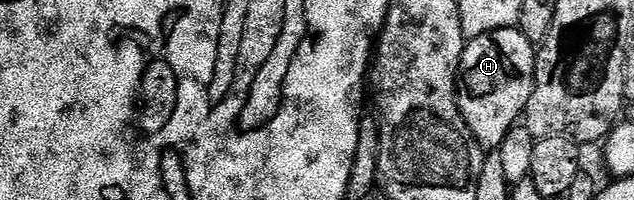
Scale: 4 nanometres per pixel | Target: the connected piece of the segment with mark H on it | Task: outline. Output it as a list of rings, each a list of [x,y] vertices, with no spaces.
[[[517,27],[472,38],[466,44],[457,74],[457,102],[471,135],[482,149],[500,150],[507,131],[522,120],[531,99],[536,62],[534,42],[528,41]]]

